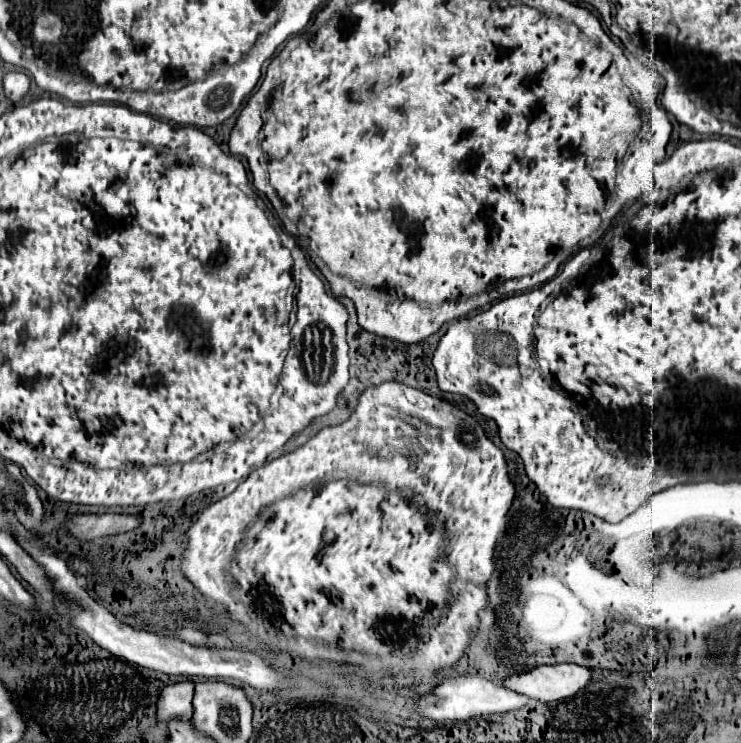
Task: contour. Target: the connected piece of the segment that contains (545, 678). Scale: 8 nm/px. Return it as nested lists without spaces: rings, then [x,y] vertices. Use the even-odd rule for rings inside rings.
[[[541,665],[529,673],[505,679],[503,685],[537,701],[561,701],[587,687],[591,675],[591,669],[581,665]]]

